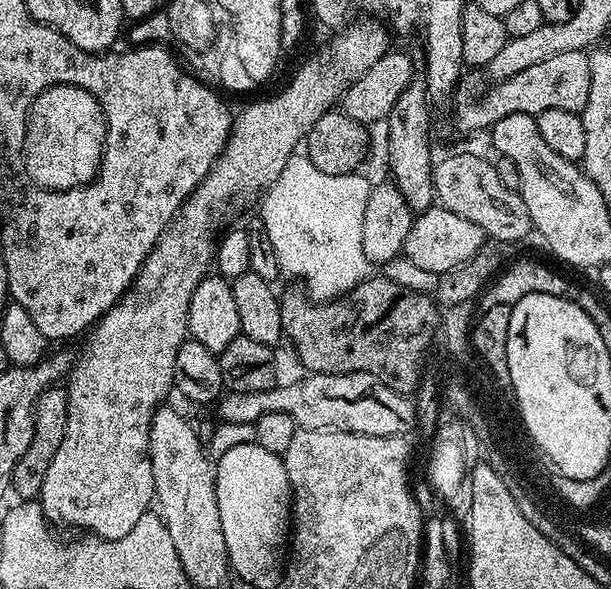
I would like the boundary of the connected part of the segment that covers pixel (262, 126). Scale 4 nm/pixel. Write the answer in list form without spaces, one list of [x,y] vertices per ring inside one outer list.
[[[357,19],[335,35],[329,36],[332,38],[329,39],[328,46],[317,57],[310,58],[293,75],[292,82],[281,93],[264,97],[261,101],[252,101],[241,113],[235,114],[228,142],[224,144],[220,158],[216,160],[206,179],[202,179],[197,189],[186,198],[184,206],[168,224],[167,231],[158,239],[150,255],[146,255],[130,292],[92,326],[87,334],[88,346],[80,358],[75,358],[66,378],[66,435],[62,435],[62,443],[58,451],[54,451],[54,459],[50,459],[50,467],[46,471],[46,479],[38,498],[49,522],[64,520],[68,525],[84,529],[80,531],[113,541],[122,539],[122,535],[126,535],[130,527],[134,527],[134,523],[138,523],[138,519],[149,512],[156,496],[154,471],[150,467],[148,454],[150,423],[153,412],[160,408],[174,388],[178,347],[182,347],[189,336],[190,299],[200,280],[209,276],[213,268],[218,234],[221,232],[220,224],[227,219],[228,212],[235,205],[248,205],[252,200],[255,202],[274,183],[274,179],[282,175],[282,167],[286,167],[292,154],[297,152],[299,145],[296,144],[299,141],[301,144],[307,138],[310,127],[314,127],[314,123],[318,123],[322,115],[333,112],[335,105],[332,104],[335,101],[337,104],[344,92],[359,77],[366,75],[366,71],[370,71],[370,67],[374,67],[374,63],[378,63],[384,53],[389,52],[389,30],[377,21]]]

